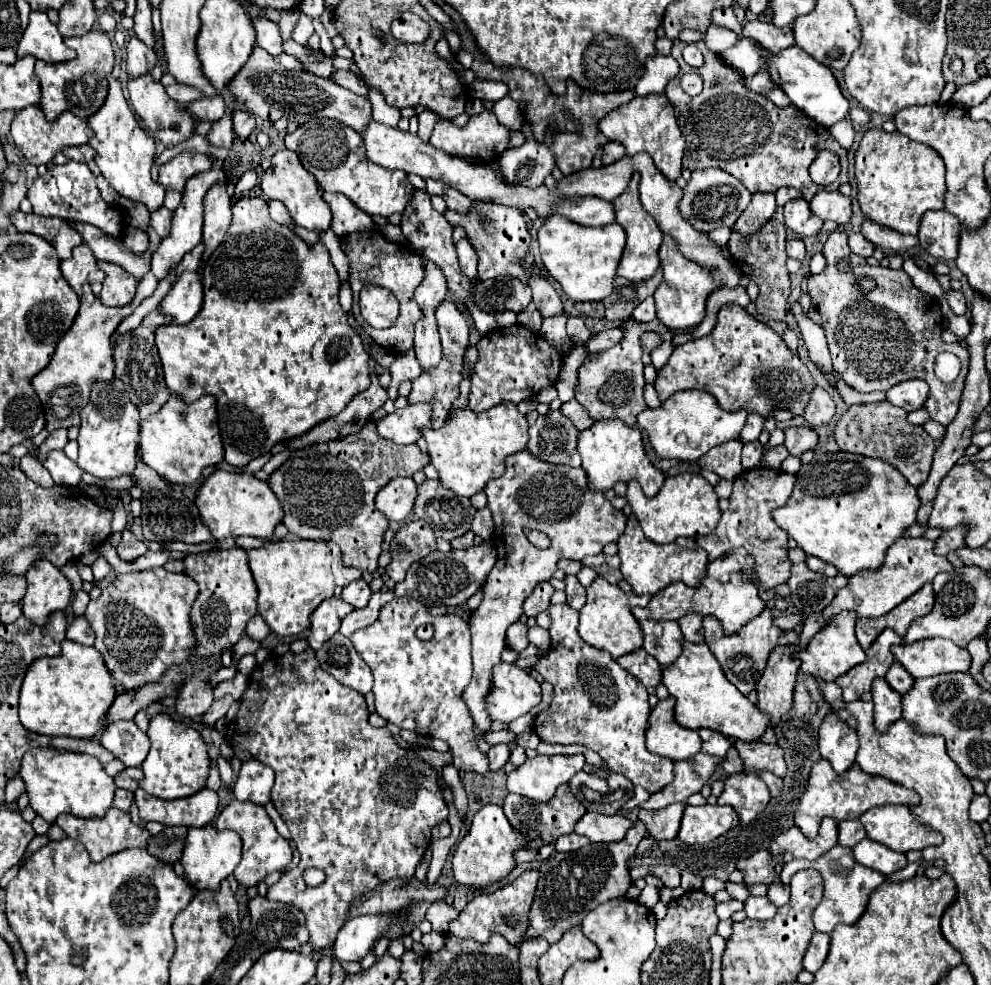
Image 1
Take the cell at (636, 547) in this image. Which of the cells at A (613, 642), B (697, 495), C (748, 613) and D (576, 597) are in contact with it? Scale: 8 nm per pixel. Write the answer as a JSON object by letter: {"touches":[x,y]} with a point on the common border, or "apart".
{"A":{"touches":[640,594]},"B":{"touches":[654,541]},"C":{"touches":[683,582]},"D":"apart"}

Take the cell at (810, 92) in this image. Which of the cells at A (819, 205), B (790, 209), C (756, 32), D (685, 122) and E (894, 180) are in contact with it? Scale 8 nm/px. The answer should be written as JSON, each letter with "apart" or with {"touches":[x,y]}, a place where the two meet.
{"A":"apart","B":"apart","C":{"touches":[764,47]},"D":{"touches":[809,116]},"E":"apart"}

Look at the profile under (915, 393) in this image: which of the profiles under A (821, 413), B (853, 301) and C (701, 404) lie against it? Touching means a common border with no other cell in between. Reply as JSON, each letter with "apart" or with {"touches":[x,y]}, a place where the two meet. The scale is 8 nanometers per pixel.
{"A":"apart","B":{"touches":[928,391]},"C":"apart"}

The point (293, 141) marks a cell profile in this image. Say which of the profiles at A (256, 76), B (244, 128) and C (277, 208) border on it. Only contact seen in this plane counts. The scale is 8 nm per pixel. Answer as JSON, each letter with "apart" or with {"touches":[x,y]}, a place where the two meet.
{"A":{"touches":[337,121]},"B":"apart","C":"apart"}

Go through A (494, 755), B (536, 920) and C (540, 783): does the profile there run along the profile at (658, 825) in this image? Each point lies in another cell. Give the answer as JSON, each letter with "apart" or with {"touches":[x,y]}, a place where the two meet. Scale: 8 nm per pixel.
{"A":"apart","B":{"touches":[643,824]},"C":"apart"}

